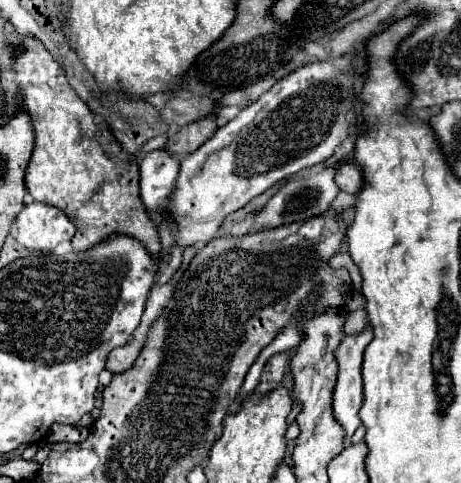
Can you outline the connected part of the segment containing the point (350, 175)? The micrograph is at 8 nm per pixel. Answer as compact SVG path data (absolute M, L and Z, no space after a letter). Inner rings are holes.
M347 162L347 164L341 164L337 174L335 174L335 182L341 190L349 192L349 194L357 194L361 188L363 188L363 174L361 174L361 168Z

